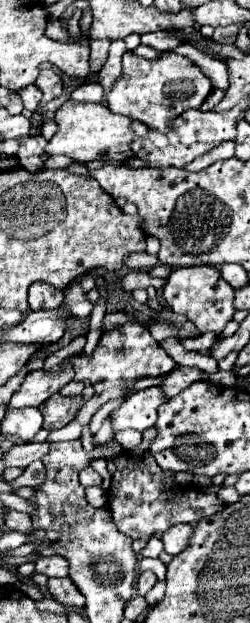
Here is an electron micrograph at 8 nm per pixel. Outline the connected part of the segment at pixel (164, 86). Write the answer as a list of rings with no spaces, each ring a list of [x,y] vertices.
[[[125,52],[123,72],[107,92],[107,106],[115,114],[129,116],[153,130],[167,132],[169,124],[173,124],[173,120],[181,116],[181,112],[199,108],[211,90],[213,86],[209,78],[187,56],[163,52],[153,60],[145,60],[135,56],[133,52]]]

